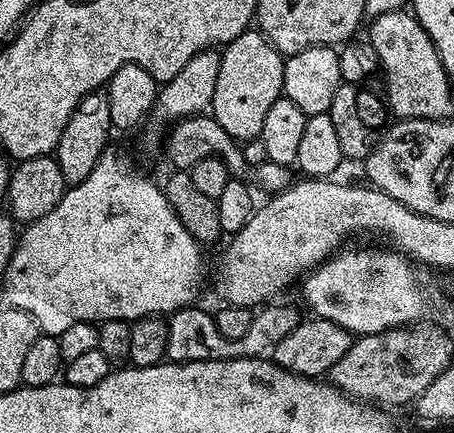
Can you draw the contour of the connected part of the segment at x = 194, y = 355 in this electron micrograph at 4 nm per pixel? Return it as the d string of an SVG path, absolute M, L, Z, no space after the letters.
M268 303L257 308L252 315L250 328L246 335L239 339L227 339L222 331L218 330L215 316L209 311L206 312L201 306L188 306L178 309L169 316L167 327L167 355L166 359L178 363L182 362L202 362L202 361L229 361L230 359L242 359L243 357L264 357L271 354L282 335L290 335L294 327L302 319L292 305L276 305Z

